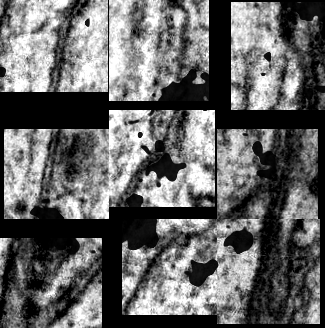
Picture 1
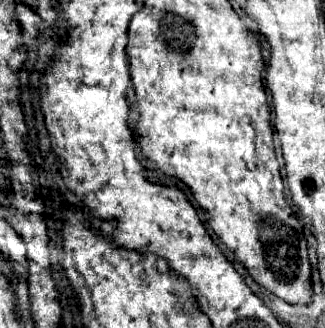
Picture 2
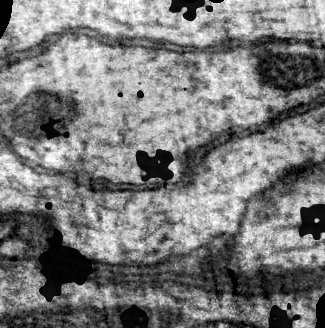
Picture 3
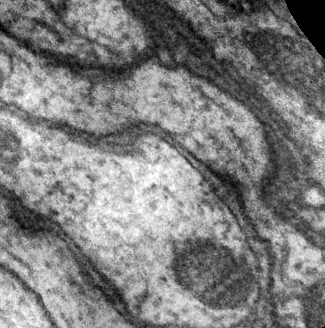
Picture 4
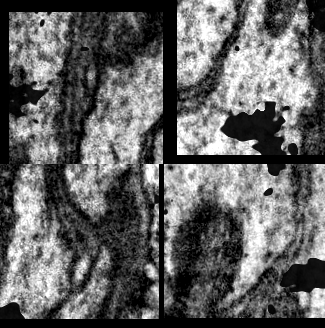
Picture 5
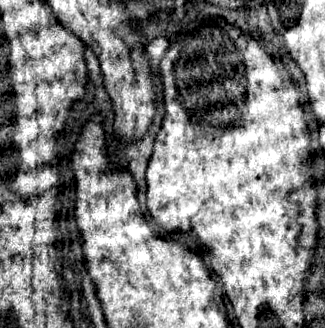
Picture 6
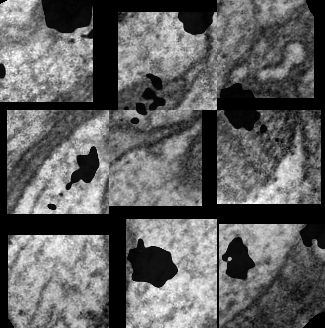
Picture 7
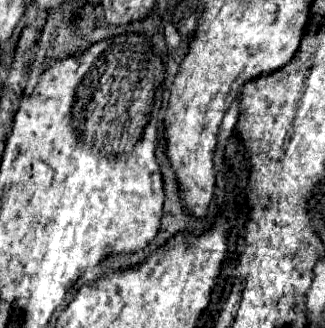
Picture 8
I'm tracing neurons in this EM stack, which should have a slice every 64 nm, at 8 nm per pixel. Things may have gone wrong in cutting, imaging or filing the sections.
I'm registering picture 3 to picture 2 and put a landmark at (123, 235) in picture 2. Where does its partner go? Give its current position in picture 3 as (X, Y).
(221, 220)

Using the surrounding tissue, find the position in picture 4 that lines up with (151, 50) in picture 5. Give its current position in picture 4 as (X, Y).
(87, 62)

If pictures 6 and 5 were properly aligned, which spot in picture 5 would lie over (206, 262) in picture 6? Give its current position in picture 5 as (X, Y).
(219, 57)

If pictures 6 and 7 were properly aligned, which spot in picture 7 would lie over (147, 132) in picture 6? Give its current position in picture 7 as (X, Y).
(161, 119)

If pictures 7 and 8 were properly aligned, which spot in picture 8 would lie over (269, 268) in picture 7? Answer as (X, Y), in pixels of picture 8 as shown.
(24, 120)

